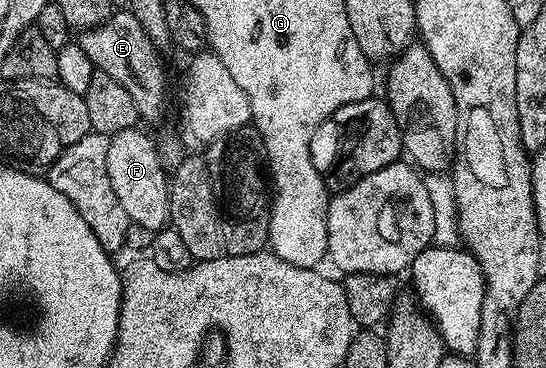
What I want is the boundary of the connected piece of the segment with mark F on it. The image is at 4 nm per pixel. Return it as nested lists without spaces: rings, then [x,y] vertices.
[[[141,128],[124,130],[109,138],[105,163],[107,176],[111,176],[111,188],[115,188],[115,197],[119,199],[119,204],[123,204],[123,212],[127,212],[130,223],[134,227],[142,226],[148,232],[166,229],[169,222],[170,181],[158,143],[152,142]]]

